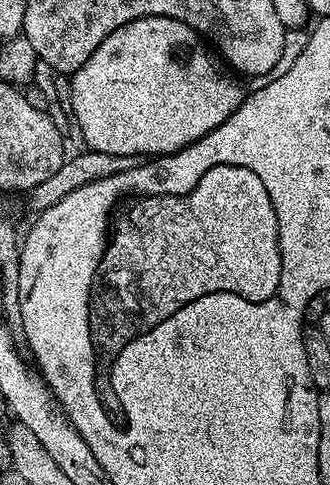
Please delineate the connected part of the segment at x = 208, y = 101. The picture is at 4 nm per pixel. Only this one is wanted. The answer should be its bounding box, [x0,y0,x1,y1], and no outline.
[69,16,247,158]

